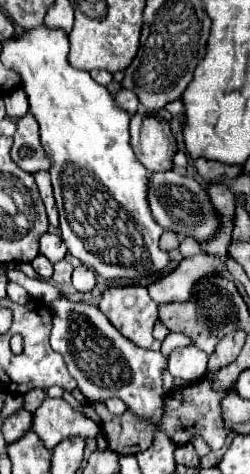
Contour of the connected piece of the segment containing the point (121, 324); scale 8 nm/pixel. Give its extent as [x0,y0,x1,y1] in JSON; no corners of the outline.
[99,285,161,349]

